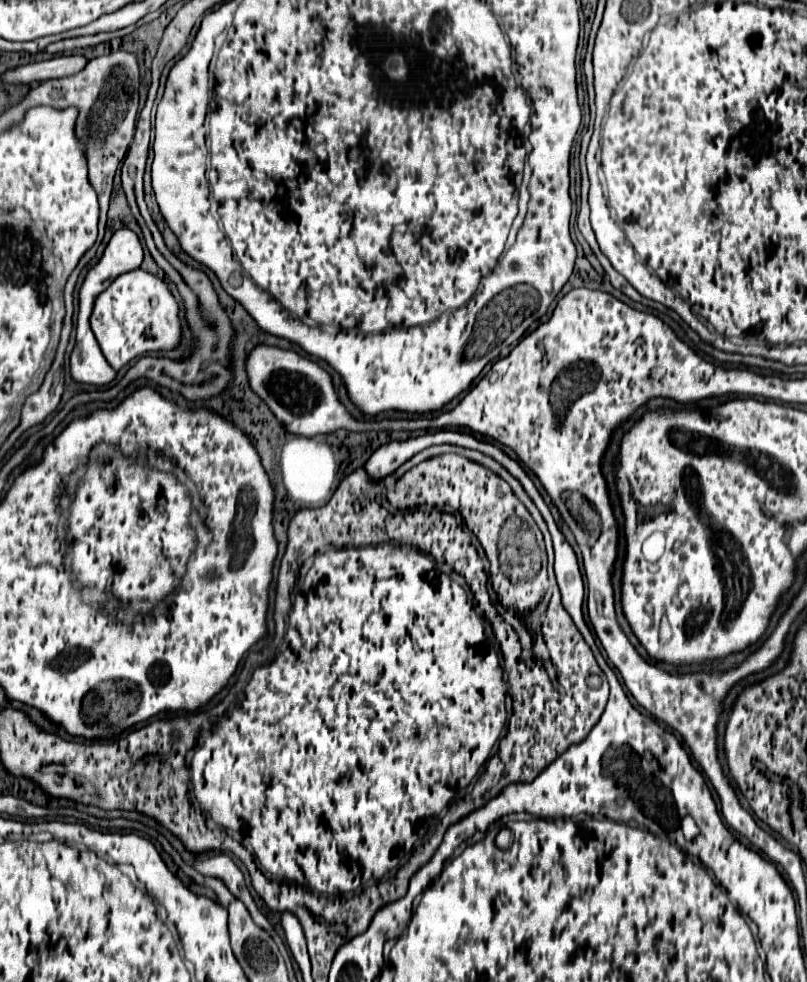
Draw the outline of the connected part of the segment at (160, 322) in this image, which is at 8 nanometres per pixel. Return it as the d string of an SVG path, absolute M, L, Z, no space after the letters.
M132 270L118 276L104 292L98 294L90 326L104 358L114 370L120 370L132 358L144 356L146 352L170 350L180 338L178 304L174 296L160 278L144 270Z

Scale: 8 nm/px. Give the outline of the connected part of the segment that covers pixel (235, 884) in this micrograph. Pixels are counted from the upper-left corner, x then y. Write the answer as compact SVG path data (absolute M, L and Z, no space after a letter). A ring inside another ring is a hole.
M216 854L216 856L210 856L210 858L194 858L192 866L200 872L200 874L206 874L206 876L214 876L214 878L220 878L226 882L226 886L230 888L230 892L236 896L236 898L242 898L246 908L250 910L252 914L252 920L264 928L264 924L268 922L264 918L264 914L258 910L258 906L254 904L248 888L246 888L246 882L242 884L244 876L240 872L240 868L232 862L232 858L228 854Z

